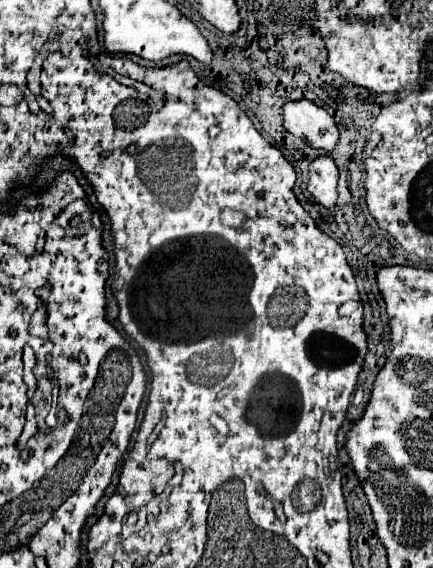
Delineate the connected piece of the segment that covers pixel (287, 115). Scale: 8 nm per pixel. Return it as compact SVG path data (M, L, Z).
M287 101L283 105L283 127L315 149L333 151L339 141L339 129L333 117L311 101Z

